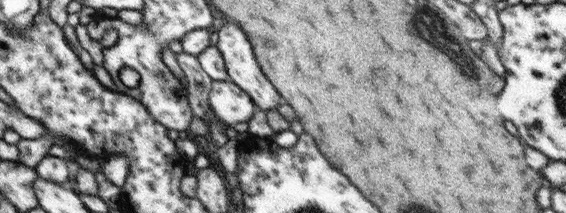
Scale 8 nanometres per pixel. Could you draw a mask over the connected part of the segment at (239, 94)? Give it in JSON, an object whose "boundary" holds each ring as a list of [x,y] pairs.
{"boundary":[[[212,81],[209,106],[228,127],[250,121],[256,109],[252,99],[231,81]]]}

